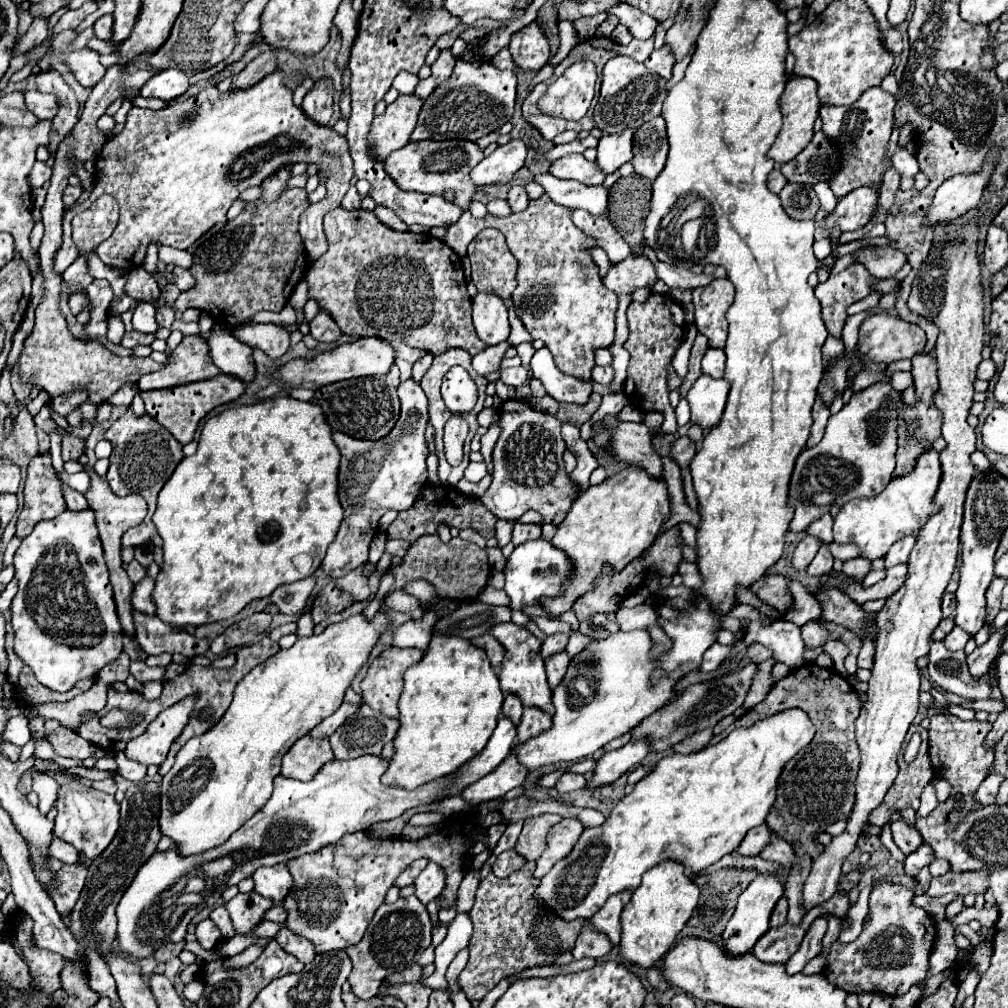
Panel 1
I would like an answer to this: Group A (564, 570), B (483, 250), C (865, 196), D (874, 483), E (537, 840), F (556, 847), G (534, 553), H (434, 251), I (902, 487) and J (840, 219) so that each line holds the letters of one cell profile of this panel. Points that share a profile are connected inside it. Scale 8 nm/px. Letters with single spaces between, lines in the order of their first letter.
A G
B
C J
D
E
F
H
I

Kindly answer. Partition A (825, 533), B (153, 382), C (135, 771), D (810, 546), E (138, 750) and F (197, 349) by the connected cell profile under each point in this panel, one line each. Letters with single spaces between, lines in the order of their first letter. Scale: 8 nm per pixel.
A
B F
C
D
E

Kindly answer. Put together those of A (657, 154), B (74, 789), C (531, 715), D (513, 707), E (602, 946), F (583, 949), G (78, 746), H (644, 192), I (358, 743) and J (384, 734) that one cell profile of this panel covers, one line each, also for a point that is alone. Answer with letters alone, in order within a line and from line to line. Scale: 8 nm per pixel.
A
B
C
D
E F
G
H
I J

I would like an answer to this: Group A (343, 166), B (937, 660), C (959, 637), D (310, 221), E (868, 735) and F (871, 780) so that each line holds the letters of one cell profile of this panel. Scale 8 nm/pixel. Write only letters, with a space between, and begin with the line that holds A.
A D
B
C
E F

